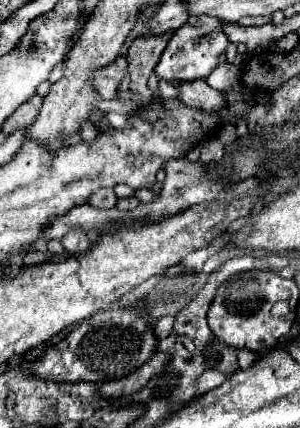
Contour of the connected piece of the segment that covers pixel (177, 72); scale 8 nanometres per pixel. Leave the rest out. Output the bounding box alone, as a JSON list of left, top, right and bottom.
[155,16,227,82]

